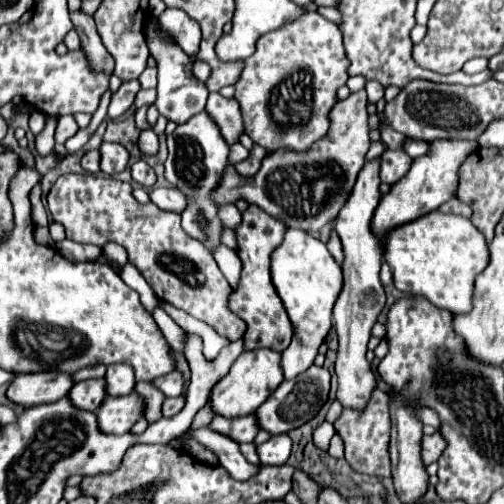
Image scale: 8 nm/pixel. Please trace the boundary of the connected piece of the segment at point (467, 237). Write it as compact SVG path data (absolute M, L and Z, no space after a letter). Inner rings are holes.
M433 211L425 217L419 217L417 221L411 221L393 229L393 233L387 235L385 261L393 271L395 287L399 291L409 295L423 295L433 305L441 309L449 309L453 313L469 313L475 279L489 263L489 247L487 247L485 235L469 219L461 215L445 215L441 211Z

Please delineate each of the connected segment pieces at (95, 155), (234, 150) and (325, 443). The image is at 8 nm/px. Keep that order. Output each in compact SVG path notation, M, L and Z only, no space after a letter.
M87 151L81 159L81 167L87 171L87 173L93 173L97 175L99 173L99 151Z
M237 142L230 146L229 163L236 164L245 160L249 156L249 150L246 149L241 143Z
M325 421L321 427L315 429L315 443L319 443L321 449L327 449L327 447L329 447L329 441L331 441L333 435L335 435L333 425L331 425L329 421Z

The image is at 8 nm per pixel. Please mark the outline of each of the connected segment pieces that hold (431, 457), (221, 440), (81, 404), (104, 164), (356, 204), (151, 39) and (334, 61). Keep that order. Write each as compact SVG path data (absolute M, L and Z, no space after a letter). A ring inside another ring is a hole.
M435 431L433 435L423 435L423 441L421 441L421 459L427 463L427 465L431 465L433 461L437 461L439 459L439 455L443 453L443 449L445 449L445 441L443 441L443 437L441 437L441 433L439 431Z
M189 429L185 435L195 439L197 443L205 445L207 449L211 449L219 457L221 467L225 467L235 481L249 481L249 477L253 477L253 473L259 473L259 465L249 463L241 455L239 445L235 441L231 441L229 437L213 433L209 429L195 429L195 431Z
M87 379L87 381L75 383L67 397L73 403L73 407L95 411L105 397L105 379Z
M101 143L101 171L105 175L115 175L121 173L127 167L129 153L123 145L119 143Z
M379 157L365 161L357 177L357 183L353 187L353 193L335 221L335 231L343 243L343 253L345 253L345 261L341 263L343 289L333 309L333 325L339 335L339 349L335 361L335 373L339 379L337 399L341 401L343 407L353 407L353 409L363 409L365 403L369 401L371 391L375 389L375 377L371 373L369 361L365 359L365 353L367 353L367 341L371 337L371 327L375 325L377 315L385 307L385 291L379 279L381 251L375 235L369 229L373 211L381 199L379 165L381 165Z
M153 21L147 23L145 39L147 39L149 53L155 57L157 69L159 69L159 85L157 85L155 107L169 121L185 123L189 117L193 117L195 113L199 113L199 111L205 109L205 101L207 101L207 93L209 91L207 91L205 83L197 81L193 77L193 73L191 73L191 59L177 47L177 43L165 41L165 37L161 39L161 37L157 37L157 33L153 33Z
M315 9L305 11L297 21L291 21L289 25L283 25L283 29L275 29L273 33L263 35L257 41L255 53L245 61L245 67L241 71L241 77L237 79L235 87L235 99L243 113L243 125L245 133L253 139L253 143L259 143L267 151L275 151L279 147L289 147L297 151L305 151L313 141L327 135L329 129L329 109L335 105L337 89L347 83L347 57L341 43L341 31L335 23L323 19ZM299 25L303 25L305 35L299 35Z

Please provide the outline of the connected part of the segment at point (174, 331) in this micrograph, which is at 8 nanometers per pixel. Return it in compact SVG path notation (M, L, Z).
M155 307L153 309L153 319L155 323L161 327L165 339L169 341L171 349L175 349L177 353L185 355L185 341L187 341L187 333L161 309L161 307Z

